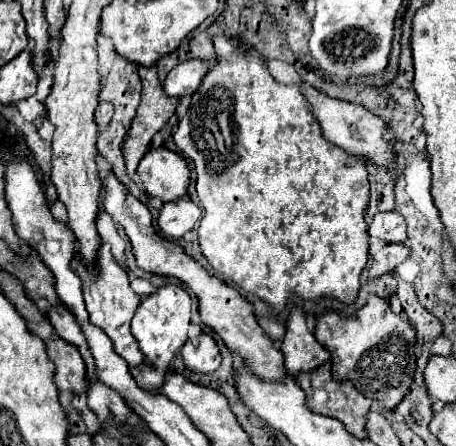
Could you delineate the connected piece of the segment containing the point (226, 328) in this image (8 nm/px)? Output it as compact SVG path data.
M108 173L108 177L104 179L104 187L106 187L104 209L112 215L112 219L120 227L124 227L124 231L132 243L132 251L134 251L134 257L138 261L138 267L142 267L144 271L156 273L156 275L180 279L198 299L198 313L200 313L202 323L212 327L224 339L224 343L230 351L238 351L242 355L242 359L246 363L250 363L250 367L260 377L280 381L284 377L284 365L282 365L284 359L282 359L280 351L274 349L270 337L266 337L266 333L258 325L252 305L234 287L230 287L222 279L210 275L202 265L198 265L190 255L186 255L186 251L178 243L172 243L170 239L160 237L152 227L152 215L150 215L148 207L144 203L140 203L114 177L114 173Z

